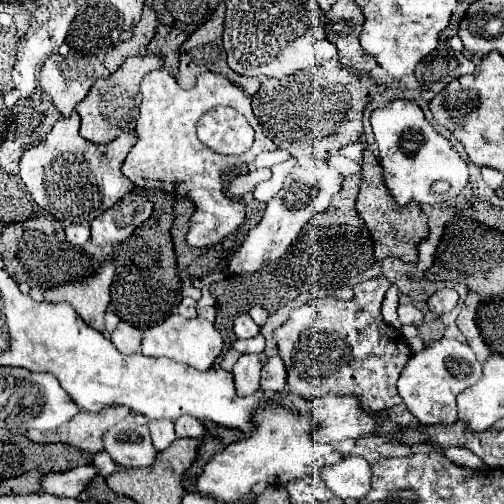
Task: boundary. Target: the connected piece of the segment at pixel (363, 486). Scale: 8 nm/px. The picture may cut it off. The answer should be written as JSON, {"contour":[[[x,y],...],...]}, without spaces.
{"contour":[[[344,457],[344,461],[320,469],[326,487],[340,499],[362,499],[370,491],[372,469],[362,457]]]}

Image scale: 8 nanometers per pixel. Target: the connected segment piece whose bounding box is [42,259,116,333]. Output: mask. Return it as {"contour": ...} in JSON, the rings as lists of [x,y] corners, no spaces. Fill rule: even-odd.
{"contour":[[[106,259],[94,273],[68,285],[44,289],[44,299],[52,303],[70,303],[74,311],[94,329],[104,333],[104,313],[110,303],[110,285],[114,277],[114,261]]]}

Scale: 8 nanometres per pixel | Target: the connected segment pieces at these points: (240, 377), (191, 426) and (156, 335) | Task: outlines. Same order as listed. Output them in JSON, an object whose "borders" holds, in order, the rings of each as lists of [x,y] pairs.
{"borders":[[[[256,353],[256,355],[240,355],[238,363],[234,365],[234,383],[236,391],[244,395],[252,395],[260,385],[260,371],[266,363],[266,353]]],[[[180,417],[180,421],[176,421],[174,425],[176,425],[176,435],[178,437],[200,439],[204,435],[204,423],[196,421],[192,417]]],[[[170,313],[162,323],[156,323],[148,329],[142,329],[142,353],[150,355],[150,357],[168,357],[172,361],[178,363],[186,363],[190,367],[196,369],[210,368],[216,357],[222,353],[224,349],[224,341],[220,337],[220,333],[216,331],[214,323],[196,317],[196,319],[184,319],[178,313]]]]}

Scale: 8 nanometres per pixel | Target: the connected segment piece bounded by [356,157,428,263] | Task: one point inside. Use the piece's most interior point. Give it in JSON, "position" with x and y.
{"position":[397,231]}

